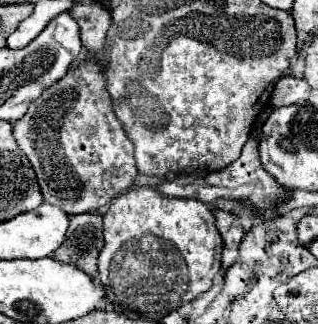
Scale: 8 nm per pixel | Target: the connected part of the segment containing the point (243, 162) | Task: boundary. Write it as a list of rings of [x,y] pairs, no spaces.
[[[269,109],[259,113],[255,125],[253,125],[253,131],[243,147],[243,153],[237,161],[233,161],[229,167],[225,167],[223,171],[217,171],[217,173],[209,173],[205,177],[195,177],[195,175],[177,175],[169,181],[163,181],[159,185],[155,185],[155,191],[159,191],[161,195],[167,195],[167,197],[179,197],[179,199],[197,199],[197,201],[203,201],[203,203],[211,203],[215,199],[251,199],[251,203],[255,203],[257,207],[261,209],[269,209],[273,207],[273,203],[285,195],[285,189],[261,167],[259,163],[259,139],[257,139],[257,129],[265,123],[265,119],[269,117]]]

